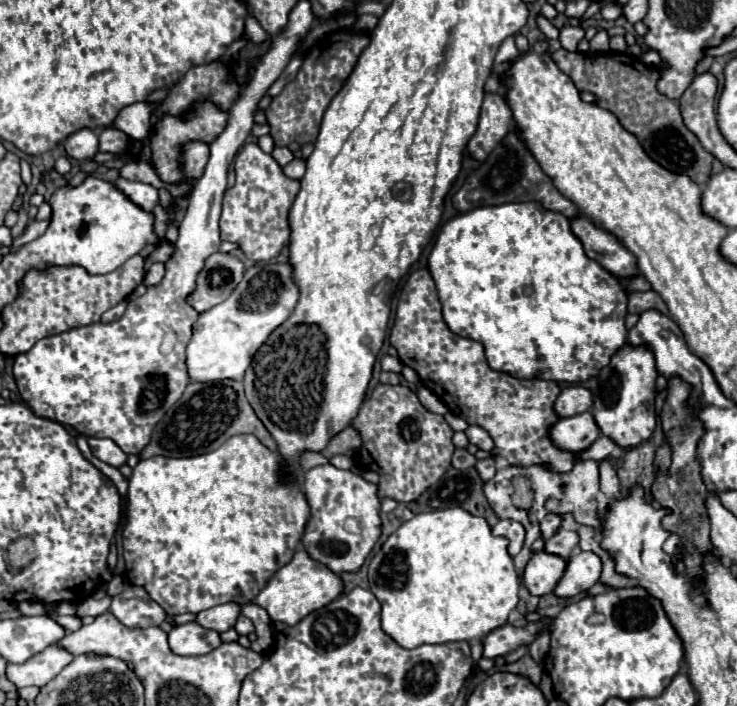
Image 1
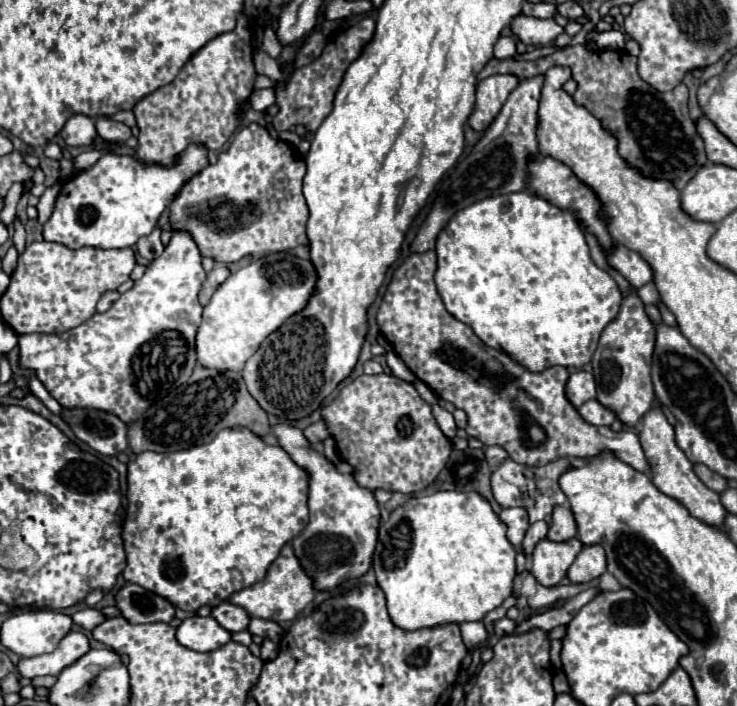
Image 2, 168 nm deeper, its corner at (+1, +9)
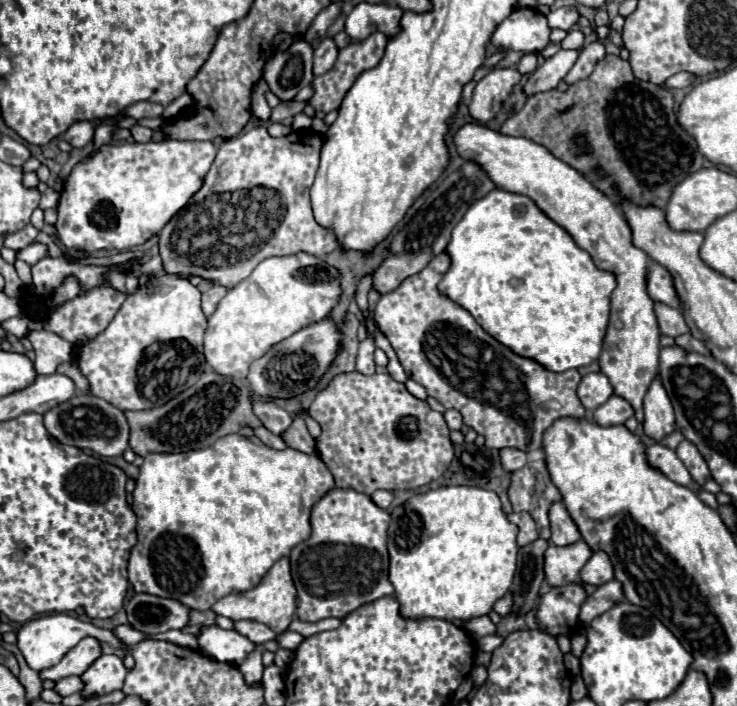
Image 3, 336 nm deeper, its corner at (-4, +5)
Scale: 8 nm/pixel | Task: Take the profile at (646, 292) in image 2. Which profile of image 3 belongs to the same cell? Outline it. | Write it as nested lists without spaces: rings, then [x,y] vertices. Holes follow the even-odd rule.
[[[656,302],[654,304],[654,312],[656,312],[656,318],[658,318],[658,324],[660,324],[660,332],[666,334],[666,336],[678,336],[678,334],[684,334],[688,332],[688,326],[680,314],[678,308],[672,308],[668,304],[662,304],[662,302]]]

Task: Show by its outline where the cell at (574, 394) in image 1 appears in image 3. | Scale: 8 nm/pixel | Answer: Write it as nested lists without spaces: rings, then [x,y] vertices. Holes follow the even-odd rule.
[[[602,372],[586,374],[578,386],[578,398],[588,412],[592,412],[596,406],[604,404],[612,394],[614,394],[614,390]]]

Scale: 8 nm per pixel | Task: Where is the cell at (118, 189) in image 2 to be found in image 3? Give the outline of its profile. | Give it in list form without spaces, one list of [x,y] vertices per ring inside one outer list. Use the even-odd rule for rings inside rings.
[[[160,140],[148,144],[106,144],[92,158],[80,160],[64,188],[58,202],[56,234],[68,250],[130,250],[142,246],[148,238],[158,234],[166,222],[200,190],[204,176],[208,174],[216,158],[216,146],[212,142],[180,142],[180,140]]]

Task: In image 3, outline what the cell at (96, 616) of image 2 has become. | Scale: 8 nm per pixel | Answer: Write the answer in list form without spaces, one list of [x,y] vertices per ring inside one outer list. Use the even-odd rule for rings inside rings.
[[[118,624],[112,628],[114,636],[120,638],[124,644],[136,644],[136,642],[142,642],[146,640],[146,636],[140,632],[140,630],[134,630],[130,624]]]

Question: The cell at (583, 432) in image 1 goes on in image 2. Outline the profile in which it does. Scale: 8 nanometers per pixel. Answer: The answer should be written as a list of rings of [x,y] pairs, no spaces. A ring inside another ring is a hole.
[[[589,400],[587,404],[579,406],[579,414],[595,426],[611,426],[611,422],[615,420],[615,412],[603,406],[599,400]]]

